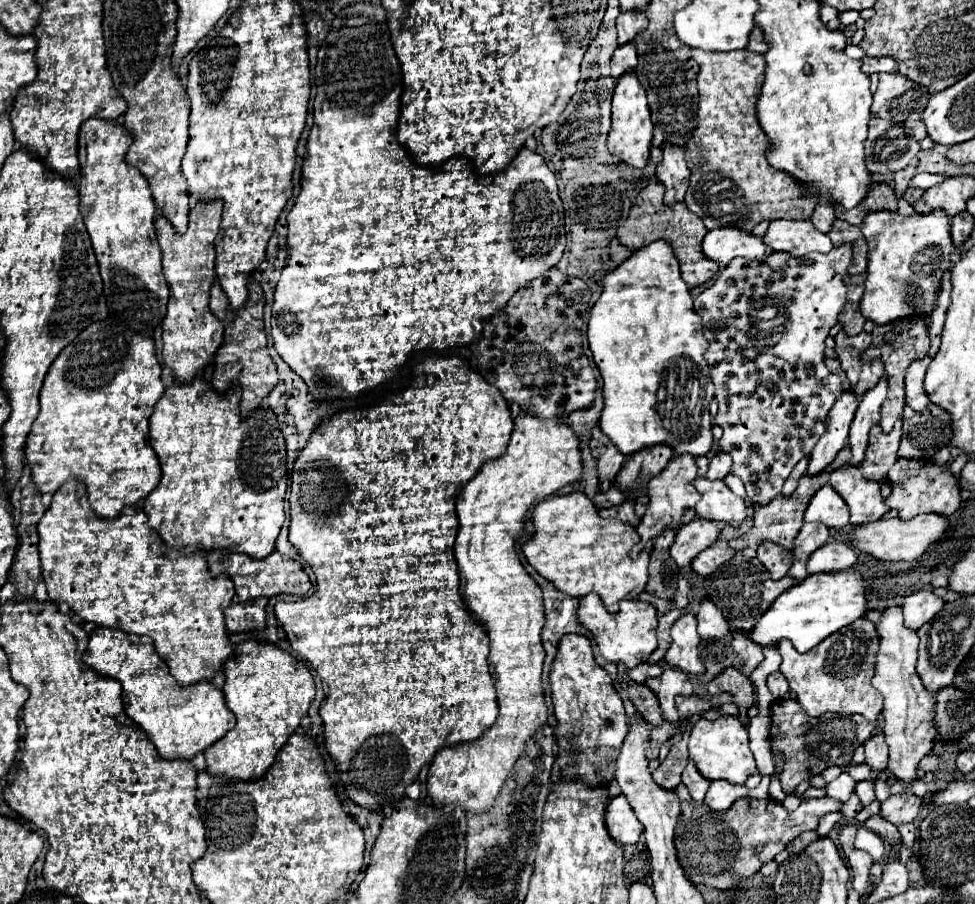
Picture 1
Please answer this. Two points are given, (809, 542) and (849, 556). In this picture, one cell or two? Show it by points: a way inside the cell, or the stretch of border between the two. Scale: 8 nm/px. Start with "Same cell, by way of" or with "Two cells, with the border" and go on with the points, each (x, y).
Two cells, with the border (810, 575), (807, 570), (807, 562), (811, 554), (814, 554), (815, 550), (818, 550), (831, 540)

